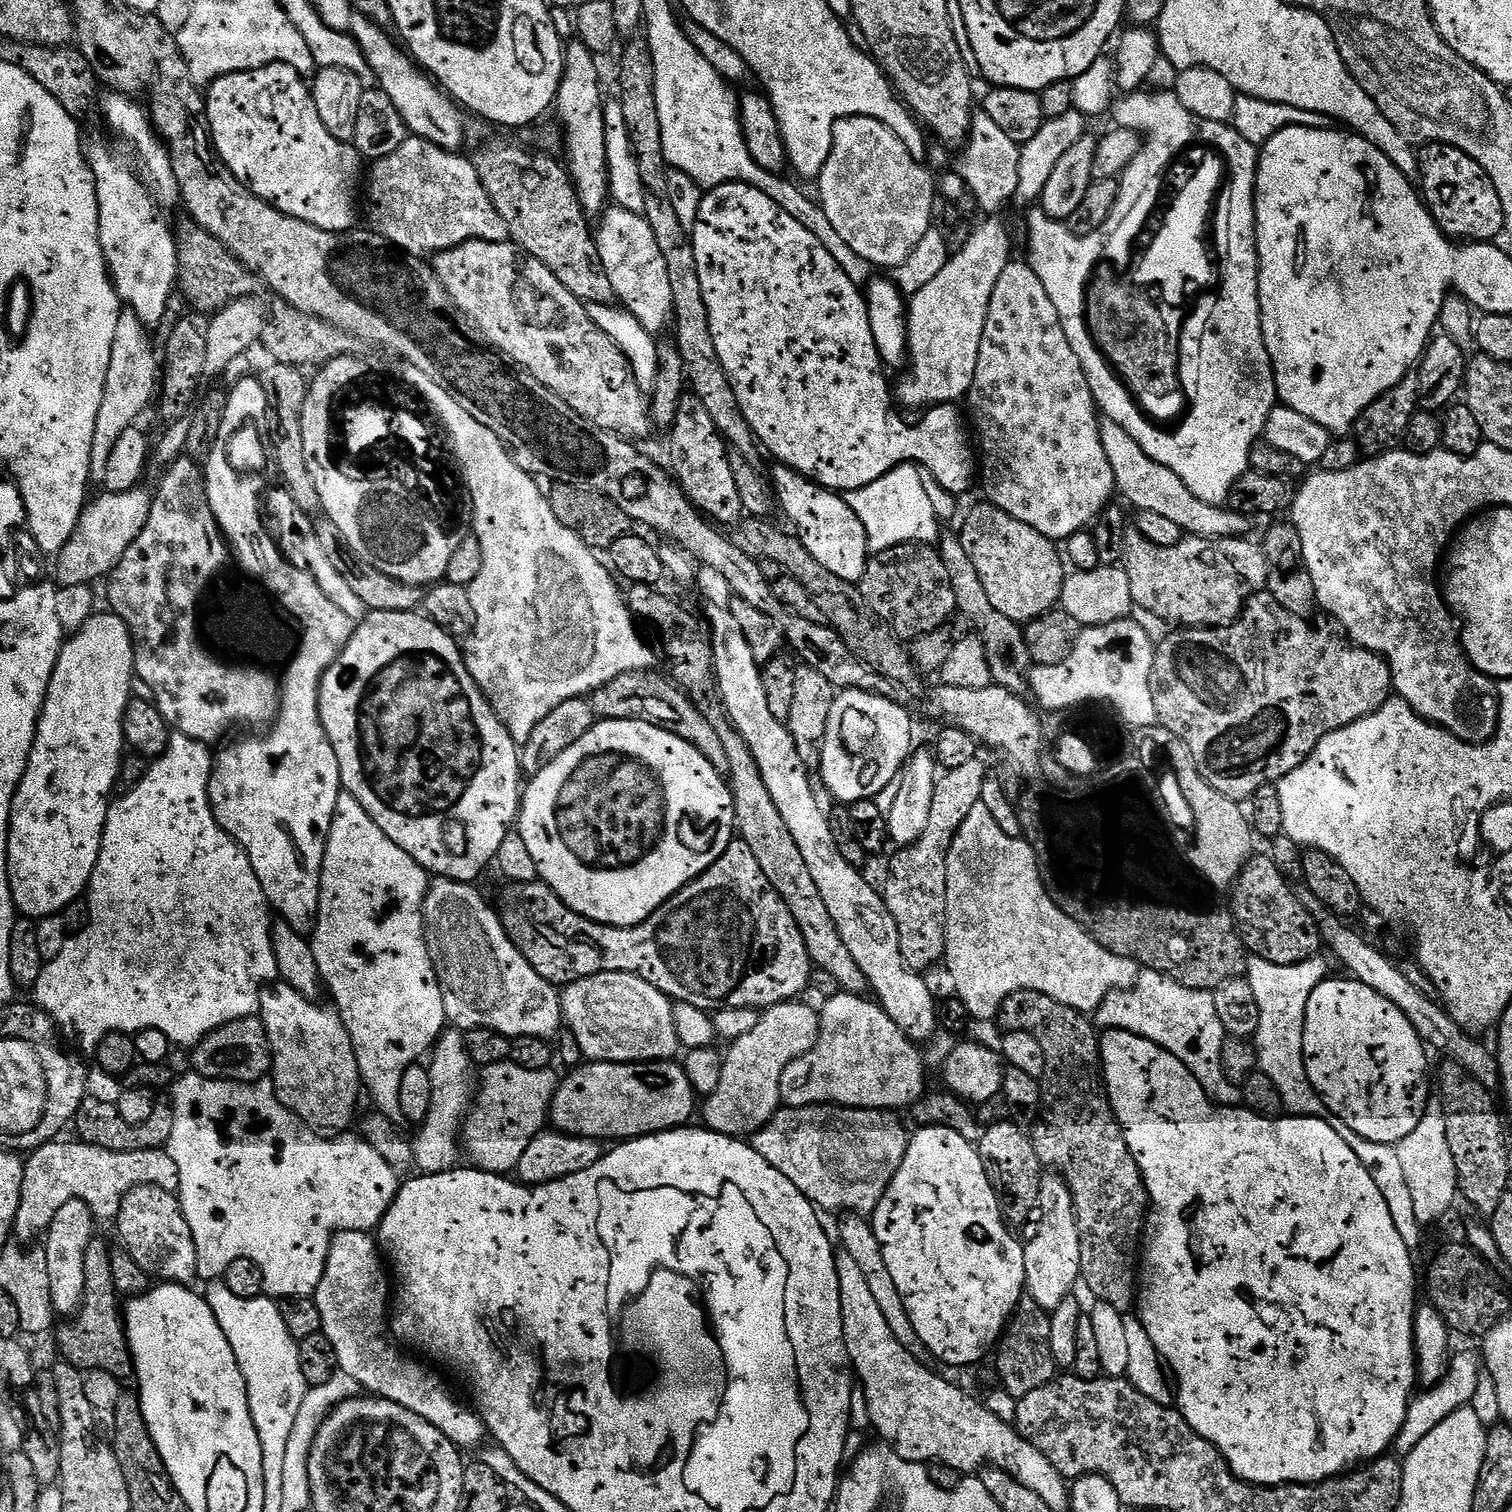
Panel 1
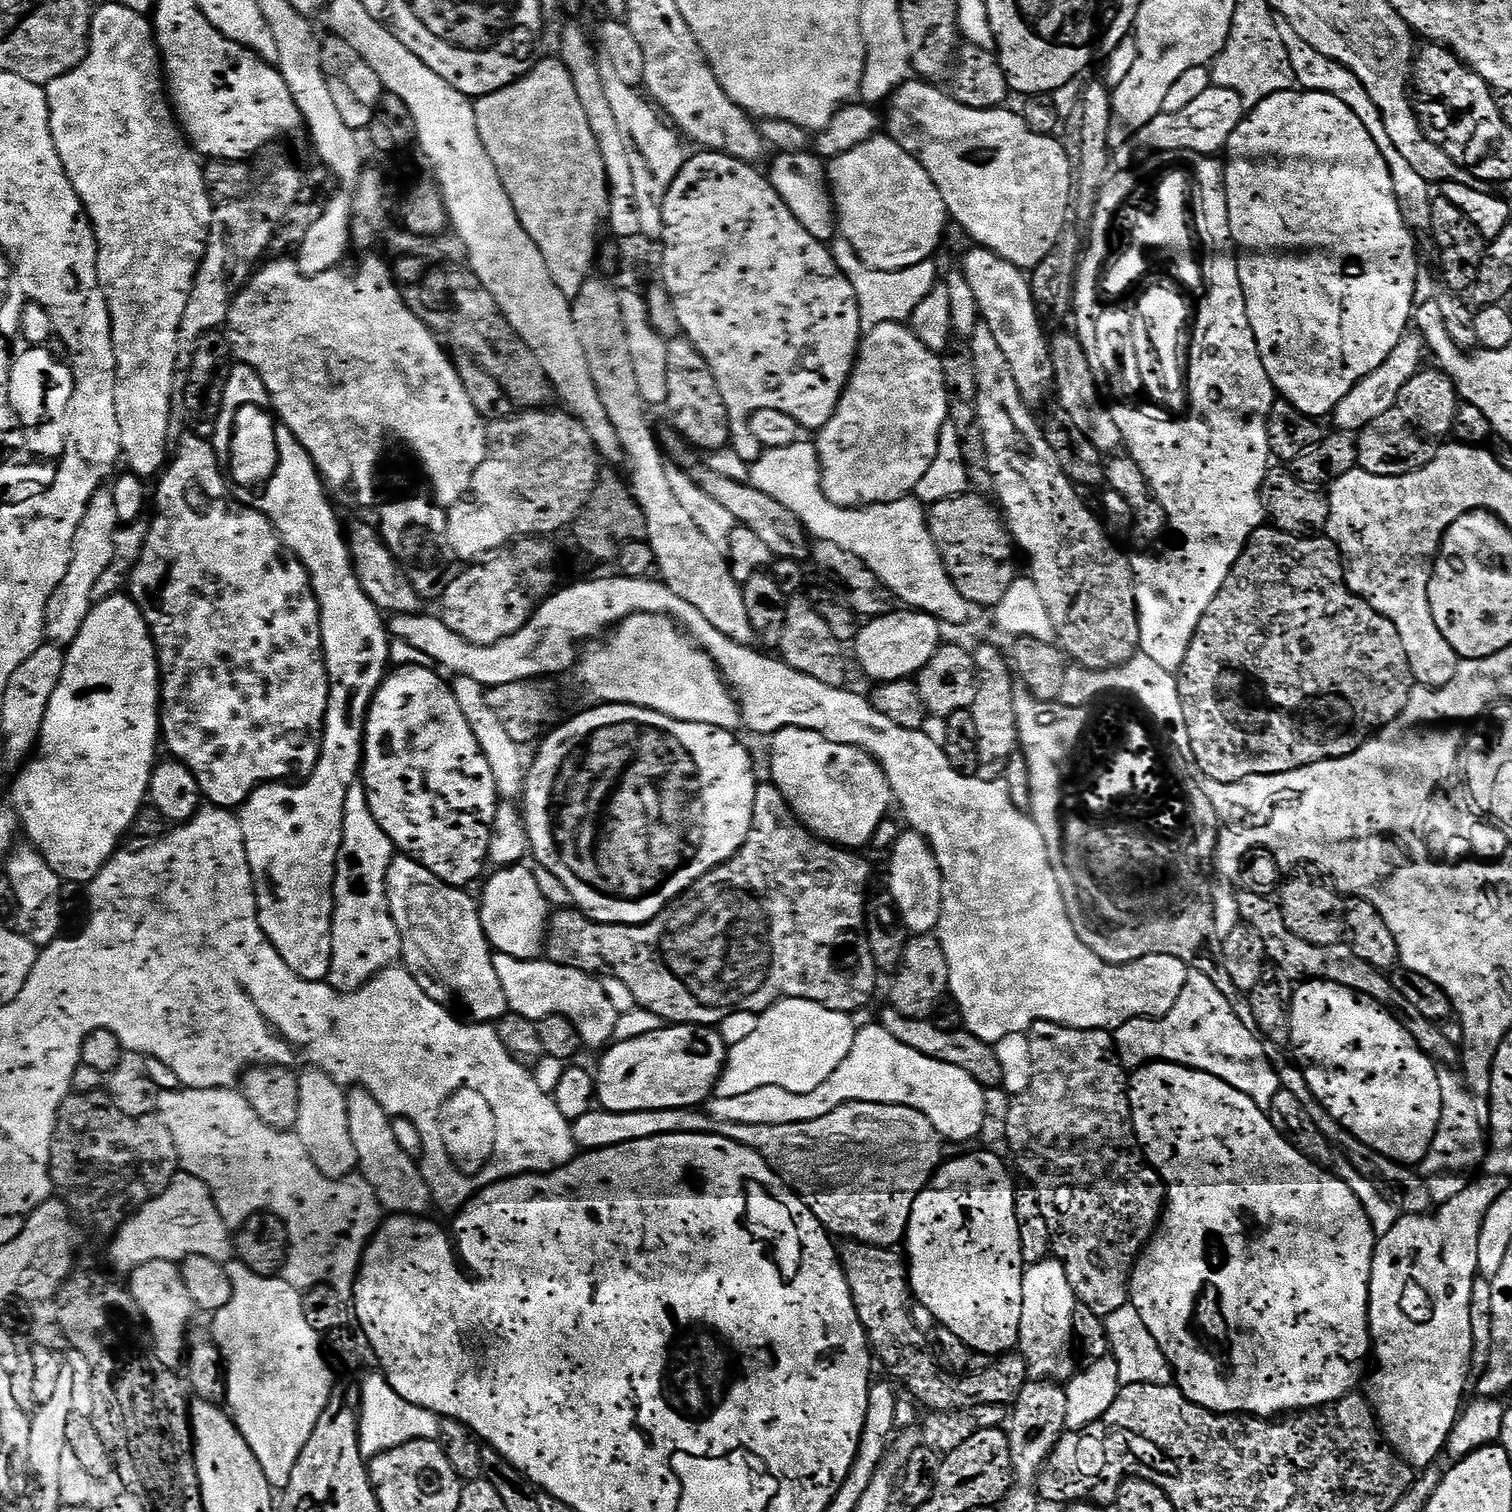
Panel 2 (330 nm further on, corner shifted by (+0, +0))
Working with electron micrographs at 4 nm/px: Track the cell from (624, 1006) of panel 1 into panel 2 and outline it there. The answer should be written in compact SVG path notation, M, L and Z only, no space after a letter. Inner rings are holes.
M502 952L494 955L494 970L502 982L502 990L506 990L509 1009L515 1015L534 1021L547 1016L570 1018L585 1049L603 1049L613 1039L621 1014L607 998L601 981L593 973L553 964L547 958L519 960Z

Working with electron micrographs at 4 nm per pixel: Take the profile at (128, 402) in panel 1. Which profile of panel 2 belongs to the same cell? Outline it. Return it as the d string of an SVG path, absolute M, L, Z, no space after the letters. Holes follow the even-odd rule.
M110 490L96 492L94 498L90 498L86 514L74 534L72 561L66 570L66 578L62 578L58 590L50 594L50 602L46 606L44 635L51 643L67 646L78 638L78 630L82 630L82 622L86 622L93 606L94 585L101 574L106 574L110 558L114 558L114 534L121 527L118 506L114 506L114 494Z

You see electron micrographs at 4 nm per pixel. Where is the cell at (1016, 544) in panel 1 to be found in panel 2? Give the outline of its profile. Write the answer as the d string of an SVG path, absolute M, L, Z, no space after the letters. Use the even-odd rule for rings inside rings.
M965 494L931 505L927 509L928 529L936 549L940 551L944 568L962 598L966 598L972 606L994 606L1016 580L1018 549L997 505L991 499L983 500L980 496L983 495Z

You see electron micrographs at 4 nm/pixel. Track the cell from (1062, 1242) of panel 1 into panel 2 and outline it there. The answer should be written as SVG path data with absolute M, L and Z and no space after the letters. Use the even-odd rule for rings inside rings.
M1049 1258L1025 1267L1022 1278L1022 1322L1020 1323L1018 1352L1028 1363L1028 1371L1035 1379L1067 1382L1076 1375L1078 1363L1076 1364L1075 1358L1072 1357L1072 1348L1074 1352L1072 1323L1077 1303L1074 1290L1070 1286L1070 1278L1066 1278L1066 1270L1060 1260Z

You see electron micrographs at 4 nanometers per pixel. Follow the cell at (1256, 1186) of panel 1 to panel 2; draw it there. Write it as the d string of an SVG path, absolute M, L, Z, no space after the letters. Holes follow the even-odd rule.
M1153 1062L1135 1069L1130 1076L1130 1095L1132 1097L1132 1121L1136 1137L1140 1140L1140 1146L1144 1150L1144 1155L1148 1158L1148 1163L1155 1168L1157 1174L1164 1179L1166 1189L1166 1207L1162 1213L1162 1219L1152 1234L1152 1239L1148 1241L1140 1258L1136 1262L1134 1275L1130 1281L1130 1302L1142 1314L1142 1322L1146 1322L1146 1330L1154 1334L1162 1354L1166 1354L1168 1365L1174 1373L1175 1383L1184 1391L1184 1396L1190 1402L1198 1406L1208 1408L1212 1412L1223 1412L1225 1414L1243 1414L1245 1416L1262 1416L1265 1418L1276 1418L1281 1414L1296 1414L1301 1410L1319 1410L1329 1404L1335 1404L1343 1396L1353 1395L1357 1391L1356 1383L1360 1380L1360 1375L1364 1372L1364 1359L1369 1359L1372 1348L1372 1333L1368 1331L1368 1299L1370 1298L1370 1278L1372 1277L1372 1259L1376 1253L1376 1242L1378 1232L1372 1229L1372 1220L1368 1217L1368 1212L1364 1209L1362 1201L1356 1197L1356 1192L1344 1180L1339 1180L1334 1173L1328 1172L1327 1167L1321 1166L1308 1156L1302 1155L1291 1140L1278 1131L1272 1124L1272 1117L1265 1109L1256 1105L1242 1090L1234 1090L1222 1078L1214 1074L1199 1072L1193 1068L1187 1068L1185 1064L1166 1064L1163 1062Z

